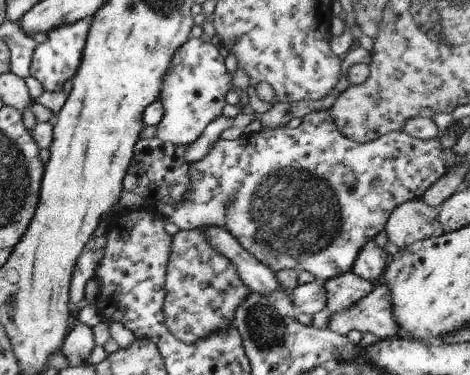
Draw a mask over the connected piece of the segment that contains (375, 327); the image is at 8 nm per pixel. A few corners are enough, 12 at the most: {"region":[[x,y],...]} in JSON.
{"region":[[375,286],[326,328],[344,337],[369,332],[397,336],[387,287]]}

